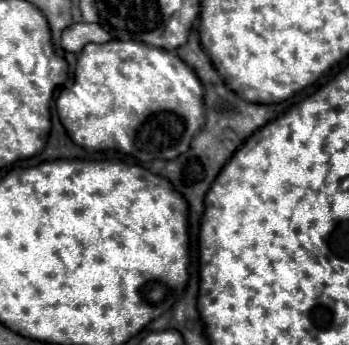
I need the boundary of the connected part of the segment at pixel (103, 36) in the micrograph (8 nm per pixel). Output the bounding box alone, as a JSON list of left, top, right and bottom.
[62,24,110,54]

